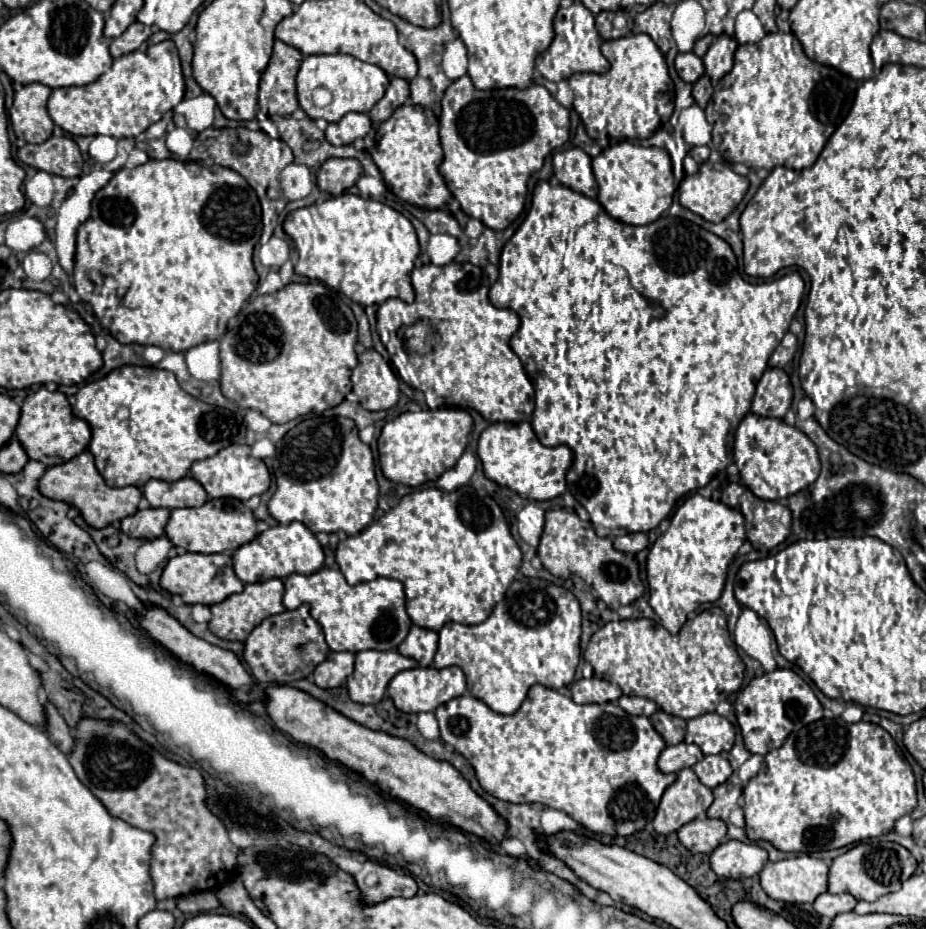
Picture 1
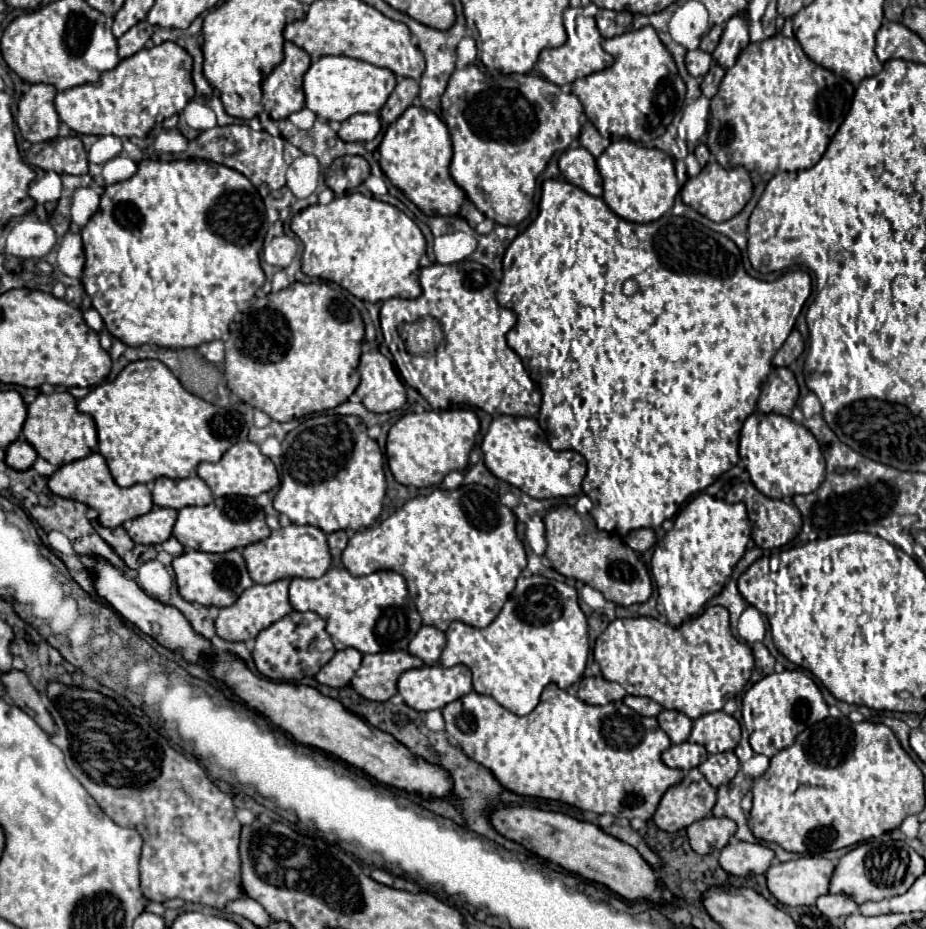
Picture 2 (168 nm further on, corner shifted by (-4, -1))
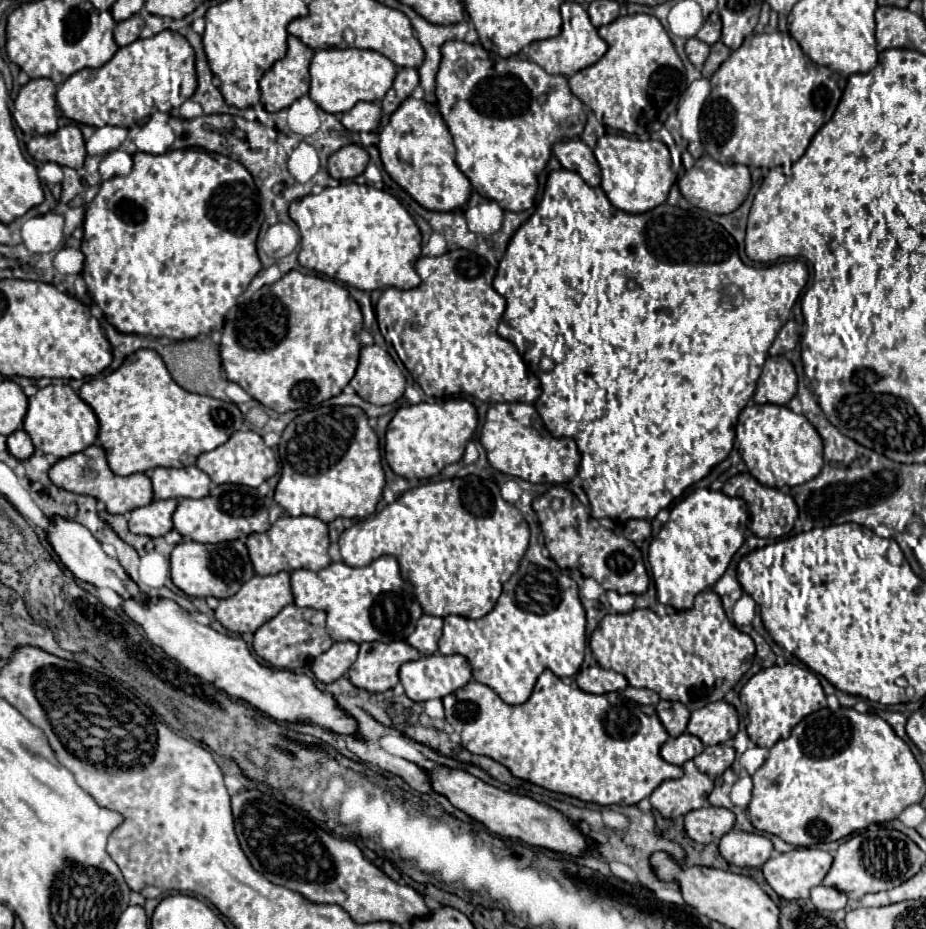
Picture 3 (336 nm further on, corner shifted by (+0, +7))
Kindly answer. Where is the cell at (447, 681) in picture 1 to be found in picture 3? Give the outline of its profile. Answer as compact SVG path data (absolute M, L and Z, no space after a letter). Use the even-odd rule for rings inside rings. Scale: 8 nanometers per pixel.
M429 655L403 663L399 677L407 697L413 701L429 701L467 685L471 667L463 655Z

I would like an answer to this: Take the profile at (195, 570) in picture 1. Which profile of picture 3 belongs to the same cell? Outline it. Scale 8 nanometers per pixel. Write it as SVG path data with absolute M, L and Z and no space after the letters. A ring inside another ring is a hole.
M183 541L171 553L171 579L189 597L231 597L255 575L247 547L243 541L227 541L205 545L197 541Z

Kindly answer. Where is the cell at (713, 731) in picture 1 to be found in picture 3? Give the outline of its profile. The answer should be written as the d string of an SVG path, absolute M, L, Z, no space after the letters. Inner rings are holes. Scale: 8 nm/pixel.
M709 703L691 713L687 733L699 737L705 745L719 745L733 739L739 731L739 717L731 703Z

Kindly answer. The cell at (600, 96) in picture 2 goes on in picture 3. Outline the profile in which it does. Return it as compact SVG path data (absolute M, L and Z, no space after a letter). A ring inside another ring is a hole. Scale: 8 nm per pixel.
M635 13L599 27L599 35L607 41L609 49L595 65L569 77L571 93L579 97L603 125L629 135L659 131L665 119L675 113L677 101L687 89L683 61L667 31L657 17Z

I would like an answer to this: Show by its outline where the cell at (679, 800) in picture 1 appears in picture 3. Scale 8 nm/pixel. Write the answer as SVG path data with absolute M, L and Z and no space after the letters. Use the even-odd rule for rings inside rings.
M687 761L683 771L685 775L681 779L663 781L649 797L653 809L657 809L667 819L675 819L693 809L705 807L713 789L713 779L701 773L693 761Z

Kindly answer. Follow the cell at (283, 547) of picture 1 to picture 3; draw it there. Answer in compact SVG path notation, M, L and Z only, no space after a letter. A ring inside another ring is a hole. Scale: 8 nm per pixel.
M301 515L301 517L279 517L269 531L253 533L247 539L247 549L255 573L271 575L279 571L295 571L295 569L311 569L321 571L331 563L329 557L329 533L327 523L317 517Z

